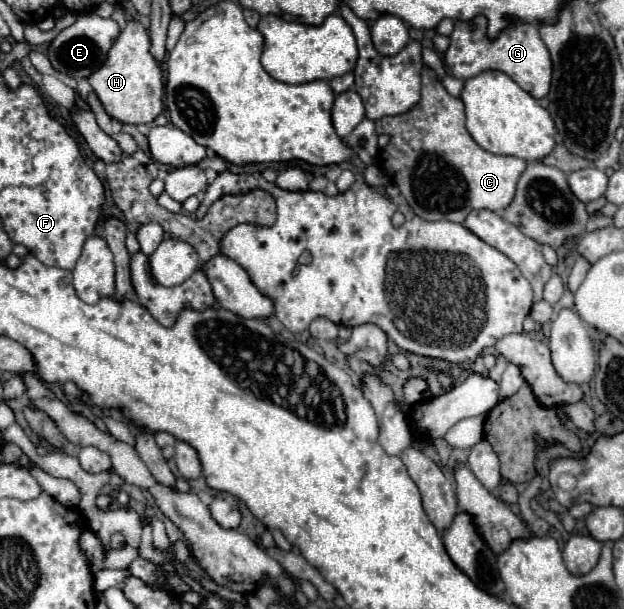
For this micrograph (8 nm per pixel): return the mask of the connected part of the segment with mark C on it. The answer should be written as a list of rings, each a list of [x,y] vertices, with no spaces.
[[[424,65],[422,69],[422,99],[406,113],[402,115],[392,115],[392,117],[382,117],[376,121],[376,133],[378,135],[388,135],[390,141],[384,147],[384,151],[378,157],[380,167],[384,173],[398,185],[400,193],[406,197],[408,205],[414,209],[414,213],[426,221],[456,221],[462,223],[470,211],[476,209],[490,209],[494,213],[504,211],[510,201],[514,199],[516,183],[518,177],[522,175],[526,161],[518,157],[508,157],[508,155],[494,155],[484,151],[466,131],[464,125],[464,103],[458,97],[452,97],[434,69]]]

